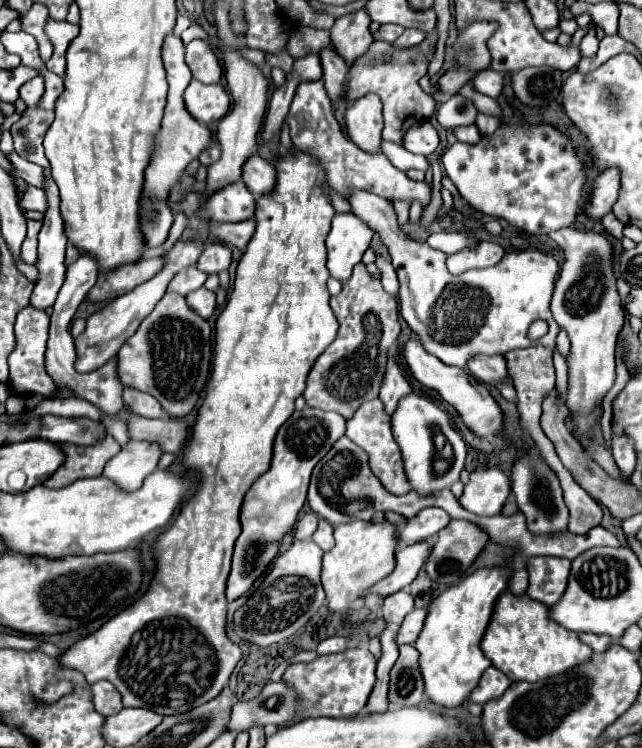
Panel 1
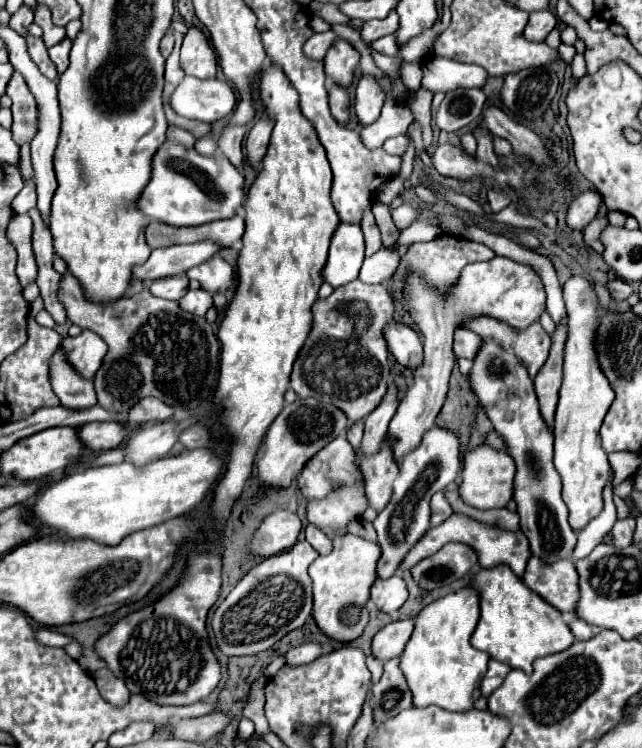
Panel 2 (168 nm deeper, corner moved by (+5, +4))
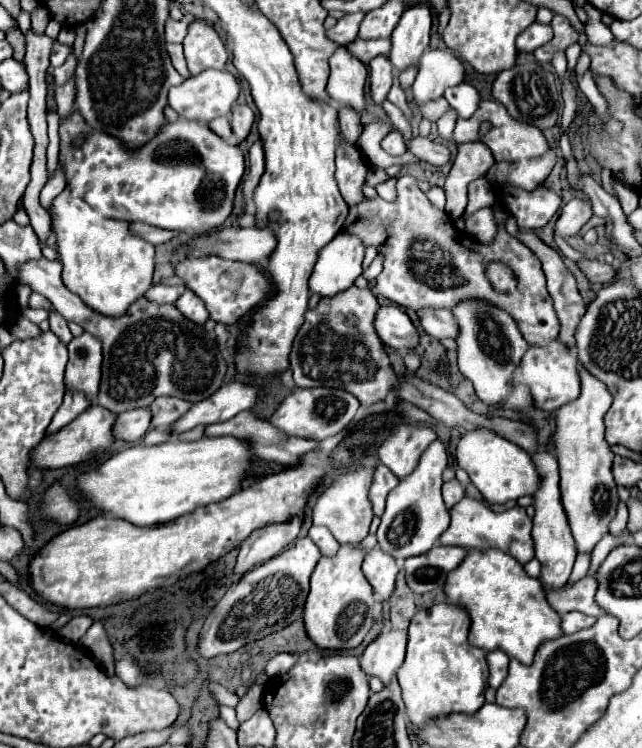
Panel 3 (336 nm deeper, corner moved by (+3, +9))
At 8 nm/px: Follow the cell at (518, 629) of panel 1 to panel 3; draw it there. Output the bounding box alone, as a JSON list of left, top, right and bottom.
[444,549,562,665]

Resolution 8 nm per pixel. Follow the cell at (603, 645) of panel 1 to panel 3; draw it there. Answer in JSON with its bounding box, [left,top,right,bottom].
[562,611,596,635]

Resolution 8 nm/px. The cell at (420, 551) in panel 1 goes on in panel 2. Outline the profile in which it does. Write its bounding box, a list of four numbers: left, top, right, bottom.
[398,512,532,576]

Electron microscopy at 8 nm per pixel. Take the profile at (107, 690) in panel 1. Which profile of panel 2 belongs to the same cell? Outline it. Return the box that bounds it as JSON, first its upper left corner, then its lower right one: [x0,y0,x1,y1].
[94,668,130,706]

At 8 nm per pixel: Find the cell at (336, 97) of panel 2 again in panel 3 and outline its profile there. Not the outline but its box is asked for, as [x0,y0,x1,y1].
[338,107,362,143]

